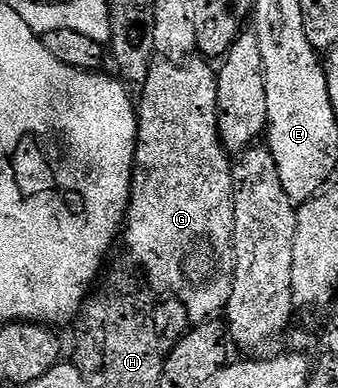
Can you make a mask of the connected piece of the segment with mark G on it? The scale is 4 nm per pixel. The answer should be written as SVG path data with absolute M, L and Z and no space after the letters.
M194 59L189 62L190 69L182 63L154 63L150 66L150 73L146 76L142 89L142 101L137 102L138 114L138 145L134 148L132 169L134 178L130 181L130 199L126 220L122 231L122 241L133 261L140 265L144 271L149 287L160 297L171 297L179 300L187 309L190 323L194 325L205 324L212 318L219 316L226 308L228 299L232 295L232 283L234 282L234 175L232 161L228 156L222 140L218 134L218 78L215 66L202 59Z

